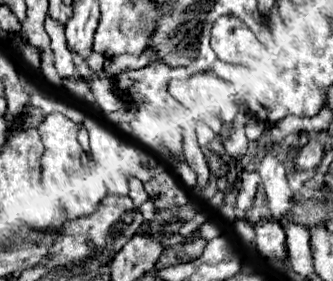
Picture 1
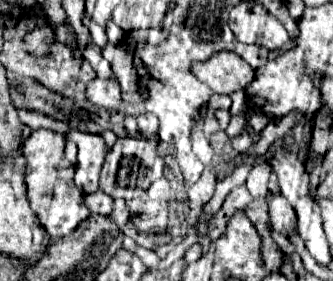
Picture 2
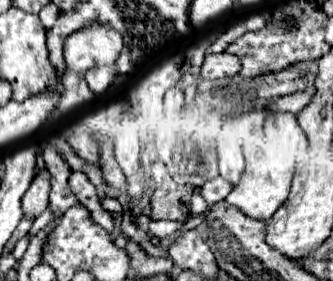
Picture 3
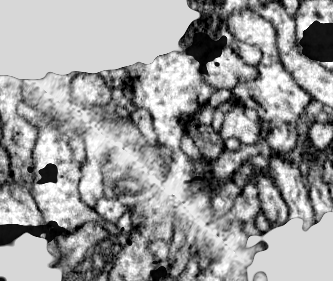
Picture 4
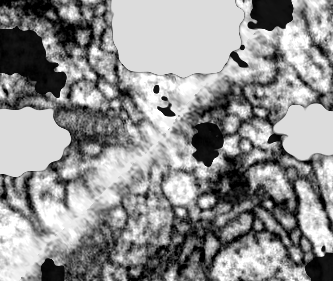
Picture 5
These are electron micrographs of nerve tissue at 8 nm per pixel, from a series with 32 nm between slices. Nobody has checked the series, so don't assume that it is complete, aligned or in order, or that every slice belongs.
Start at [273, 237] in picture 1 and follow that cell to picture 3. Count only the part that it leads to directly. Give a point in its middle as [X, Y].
[35, 200]

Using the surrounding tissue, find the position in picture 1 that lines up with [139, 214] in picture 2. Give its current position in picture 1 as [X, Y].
[156, 197]

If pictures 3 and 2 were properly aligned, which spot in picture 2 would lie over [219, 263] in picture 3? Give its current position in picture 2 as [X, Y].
[97, 278]

